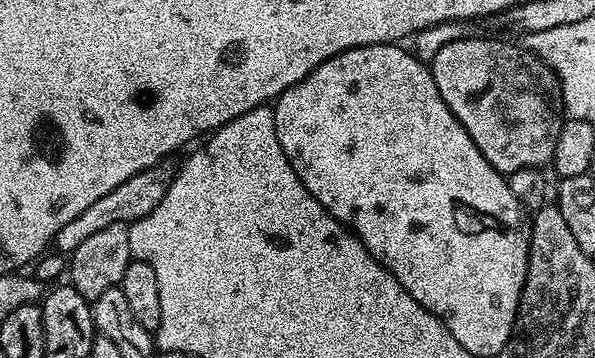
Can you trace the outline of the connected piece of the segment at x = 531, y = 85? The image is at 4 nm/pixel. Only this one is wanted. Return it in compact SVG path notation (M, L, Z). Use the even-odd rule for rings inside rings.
M466 38L445 44L443 50L433 56L431 71L443 102L447 102L451 114L459 118L463 130L471 134L471 142L479 146L479 154L483 154L483 158L487 158L487 162L491 162L495 170L508 174L515 170L548 165L555 154L557 132L563 123L556 74L545 67L541 59L532 52L526 52L520 43L473 39Z

